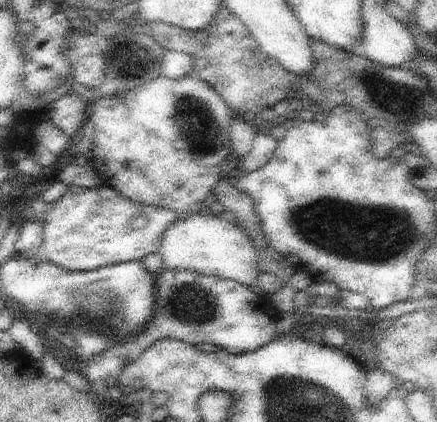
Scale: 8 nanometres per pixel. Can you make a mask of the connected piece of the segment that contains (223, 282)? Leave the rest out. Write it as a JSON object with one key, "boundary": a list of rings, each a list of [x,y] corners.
{"boundary":[[[163,269],[161,275],[155,275],[155,295],[157,295],[157,307],[155,307],[155,313],[151,317],[151,321],[147,323],[145,331],[137,337],[129,337],[127,341],[111,341],[111,345],[99,355],[95,357],[93,361],[81,365],[73,355],[67,355],[63,357],[63,361],[59,361],[59,365],[69,371],[79,371],[89,383],[91,387],[95,387],[95,393],[101,393],[103,387],[107,391],[107,387],[111,385],[119,385],[119,375],[121,371],[133,361],[133,359],[139,359],[141,353],[153,345],[155,341],[159,339],[177,339],[177,341],[183,341],[183,343],[189,343],[189,345],[197,345],[197,343],[211,343],[211,345],[217,345],[221,347],[223,351],[229,351],[231,355],[243,355],[243,353],[255,353],[257,349],[263,349],[267,347],[273,339],[277,339],[277,321],[281,319],[281,315],[273,309],[271,301],[269,301],[269,295],[249,287],[249,285],[243,285],[239,281],[233,281],[233,279],[219,279],[219,277],[205,277],[205,275],[199,275],[199,273],[193,273],[193,271],[169,271],[169,269]]]}

